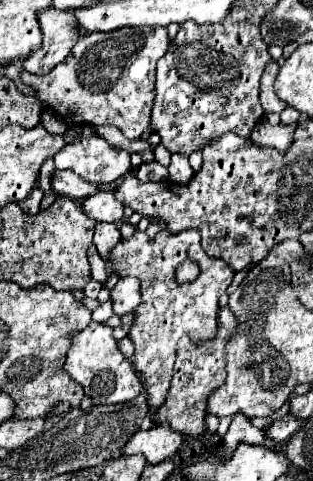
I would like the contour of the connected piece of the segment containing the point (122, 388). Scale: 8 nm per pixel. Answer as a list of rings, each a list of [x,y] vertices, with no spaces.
[[[90,322],[82,332],[74,336],[64,362],[64,370],[70,374],[72,380],[76,380],[84,388],[84,394],[92,400],[94,406],[130,402],[140,394],[142,388],[134,364],[120,352],[112,330],[114,328],[108,324]]]

